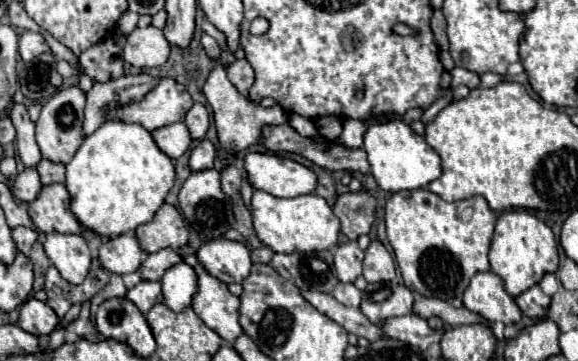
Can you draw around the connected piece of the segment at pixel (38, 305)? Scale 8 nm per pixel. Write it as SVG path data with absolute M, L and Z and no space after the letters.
M31 297L19 311L19 327L37 337L53 333L57 323L59 319L55 311L47 303L37 301L35 297Z

